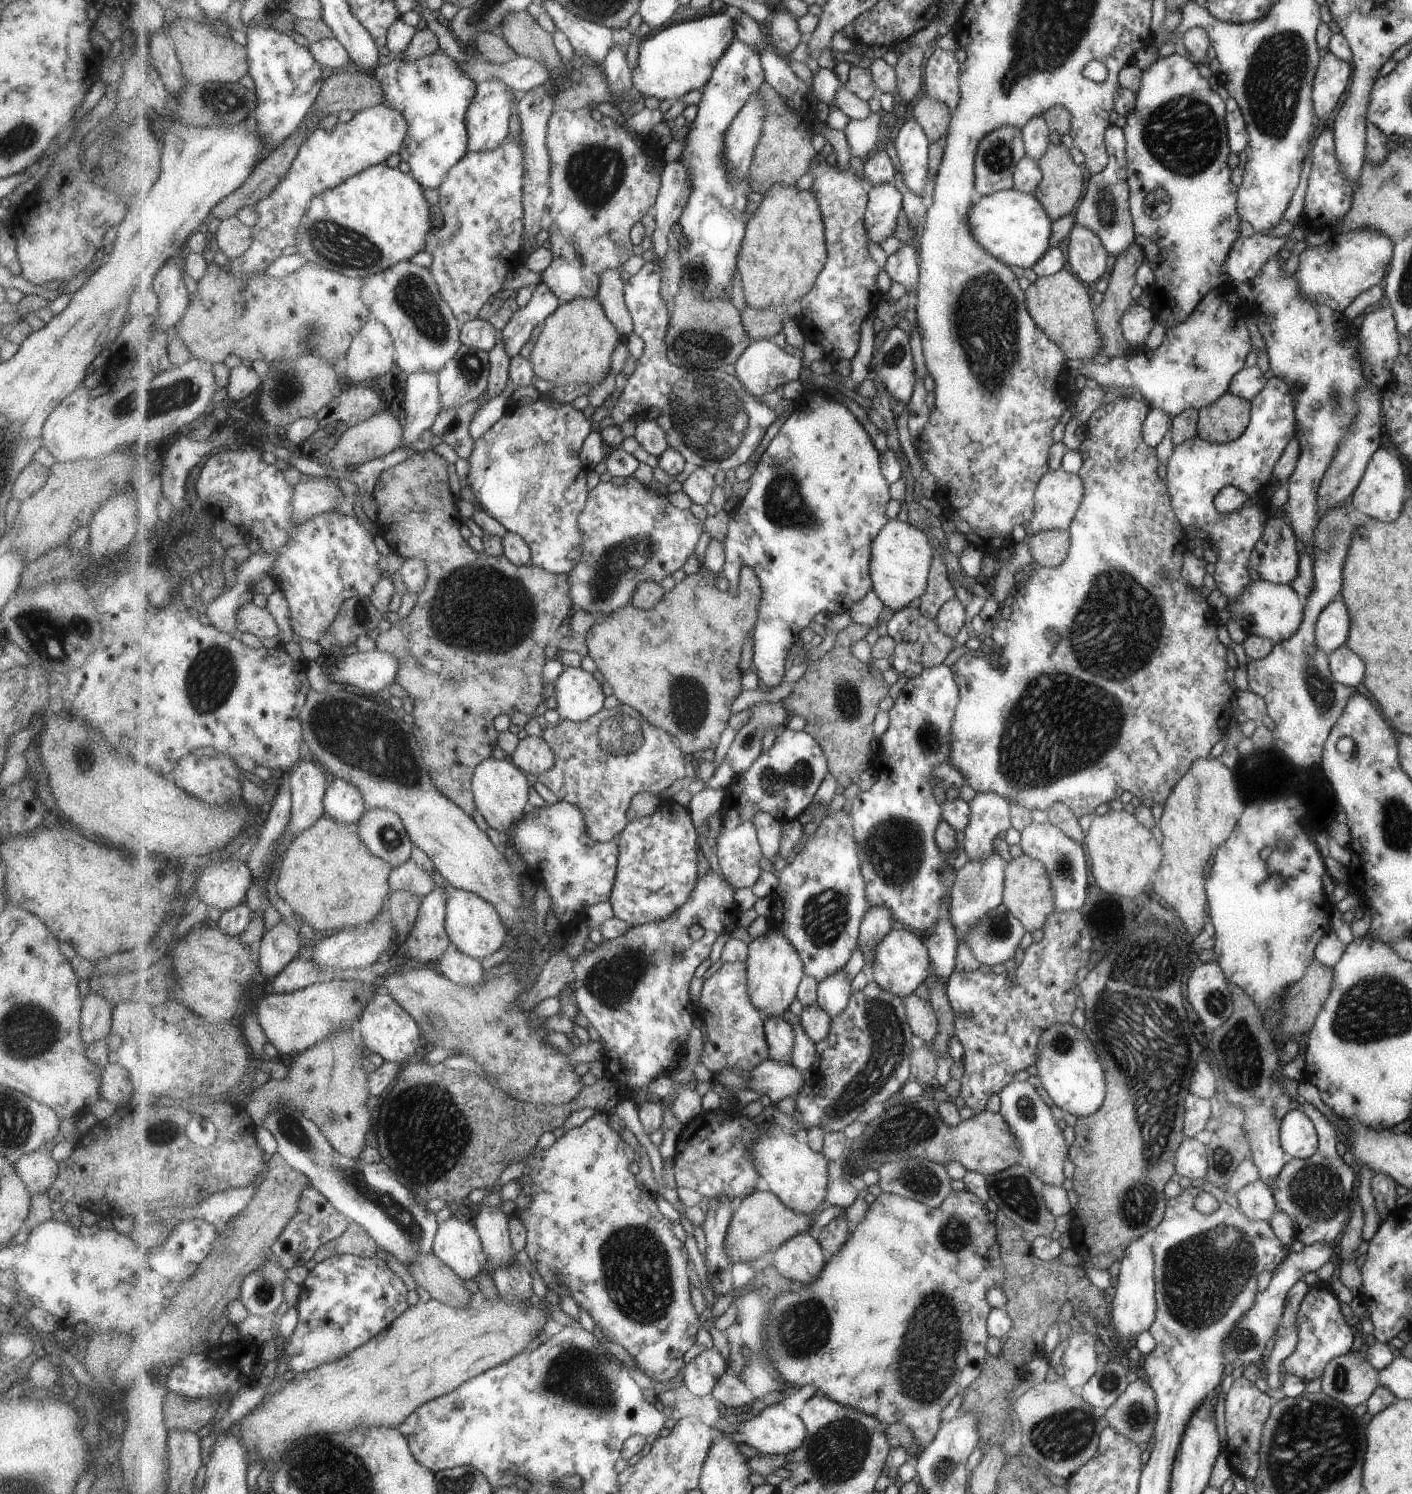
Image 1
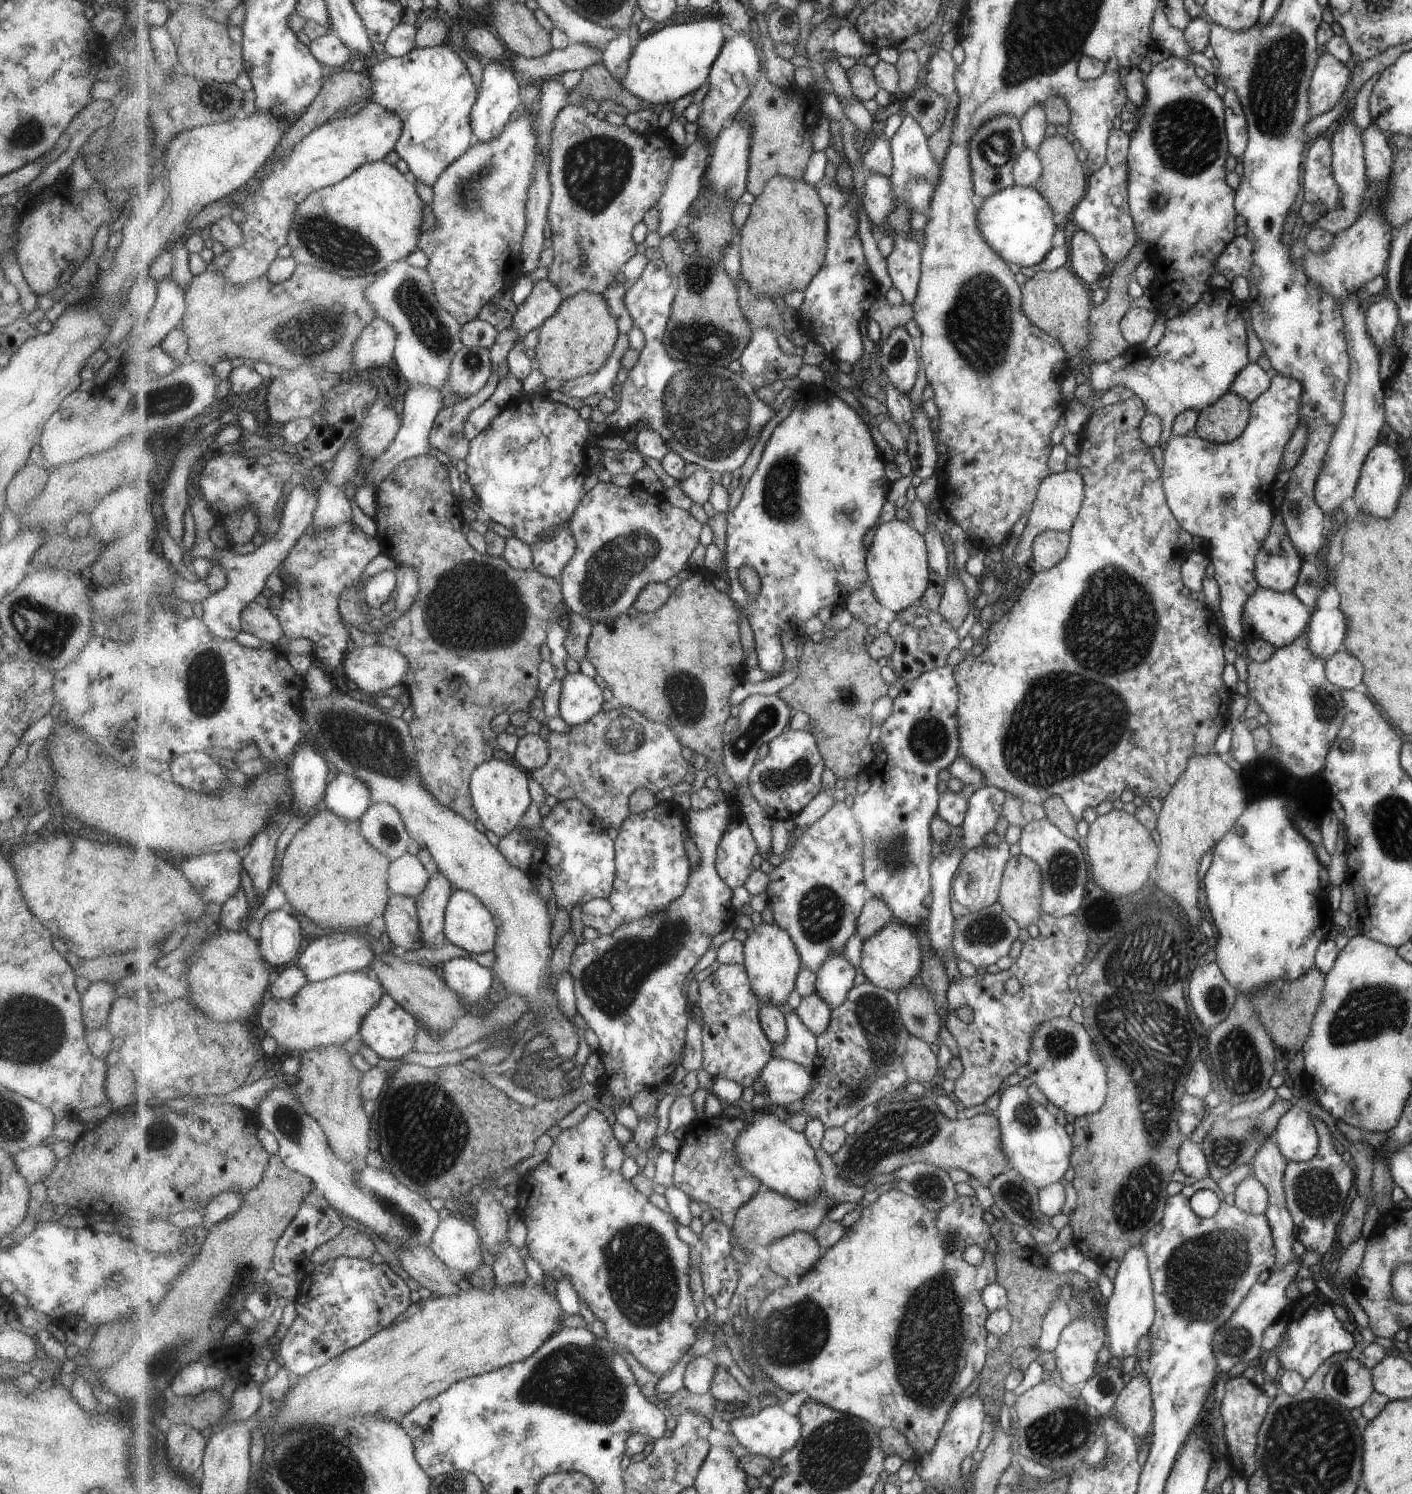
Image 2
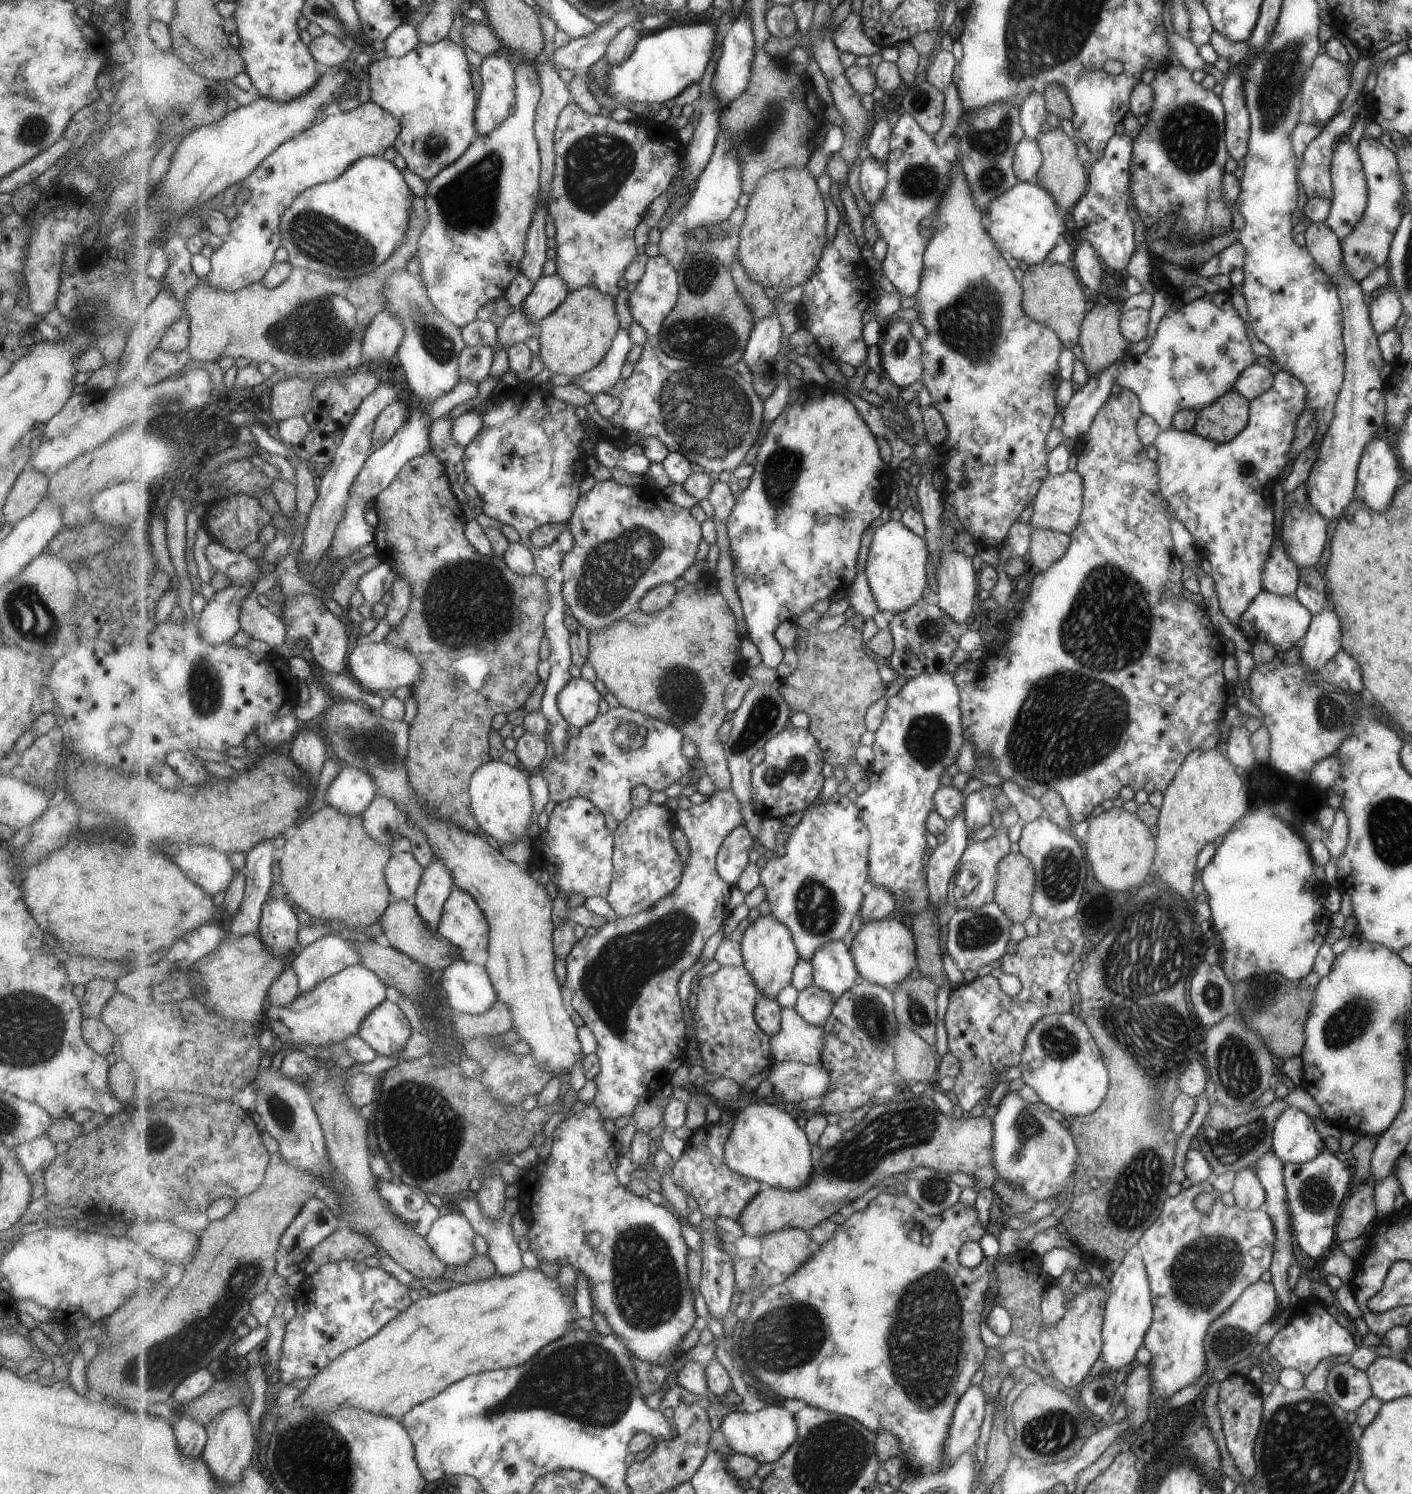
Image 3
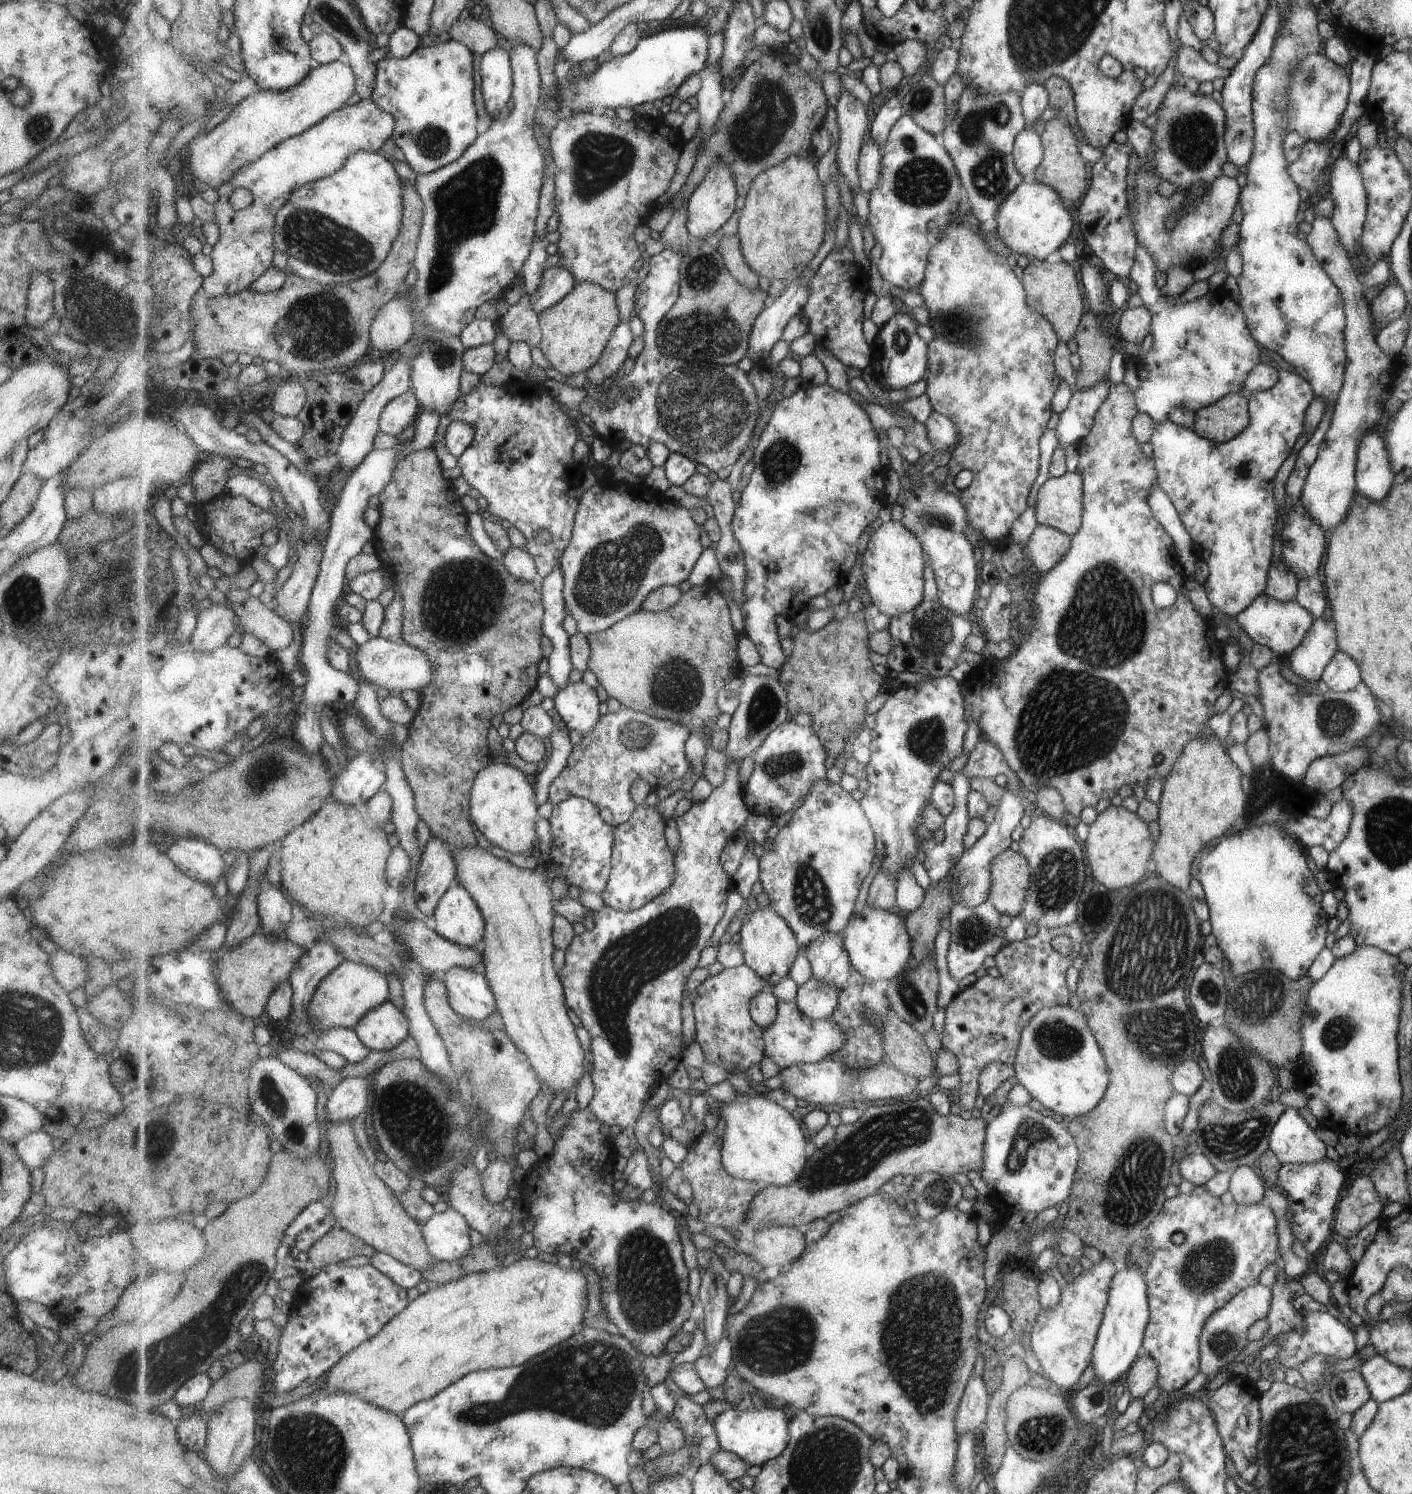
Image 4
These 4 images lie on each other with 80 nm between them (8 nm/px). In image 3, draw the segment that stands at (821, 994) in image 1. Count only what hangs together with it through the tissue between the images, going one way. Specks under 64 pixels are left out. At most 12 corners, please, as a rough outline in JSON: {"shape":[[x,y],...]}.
{"shape":[[845,942],[811,961],[814,984],[838,1001],[860,975]]}

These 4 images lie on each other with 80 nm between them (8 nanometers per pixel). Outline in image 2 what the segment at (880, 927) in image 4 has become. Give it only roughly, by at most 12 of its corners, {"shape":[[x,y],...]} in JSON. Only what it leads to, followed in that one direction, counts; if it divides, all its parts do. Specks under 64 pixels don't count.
{"shape":[[889,923],[863,940],[867,980],[901,991],[922,974],[921,938]]}

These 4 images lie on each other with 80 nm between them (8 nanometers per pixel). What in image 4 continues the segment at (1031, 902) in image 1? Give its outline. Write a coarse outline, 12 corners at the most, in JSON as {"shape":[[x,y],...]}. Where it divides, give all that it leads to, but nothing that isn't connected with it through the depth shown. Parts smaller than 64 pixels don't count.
{"shape":[[1007,847],[990,860],[986,900],[1018,916],[1028,894],[1028,861]]}

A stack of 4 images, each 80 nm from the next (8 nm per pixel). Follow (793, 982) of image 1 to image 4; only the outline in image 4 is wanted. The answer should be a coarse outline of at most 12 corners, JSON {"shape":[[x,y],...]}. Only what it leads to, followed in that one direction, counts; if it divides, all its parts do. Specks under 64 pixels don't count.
{"shape":[[771,906],[747,912],[746,963],[772,986],[802,948]]}

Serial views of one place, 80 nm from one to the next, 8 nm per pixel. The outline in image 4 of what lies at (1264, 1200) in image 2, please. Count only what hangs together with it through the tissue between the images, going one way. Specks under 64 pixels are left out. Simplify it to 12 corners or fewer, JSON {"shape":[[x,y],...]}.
{"shape":[[1254,1167],[1232,1170],[1228,1191],[1238,1205],[1257,1204],[1264,1183]]}

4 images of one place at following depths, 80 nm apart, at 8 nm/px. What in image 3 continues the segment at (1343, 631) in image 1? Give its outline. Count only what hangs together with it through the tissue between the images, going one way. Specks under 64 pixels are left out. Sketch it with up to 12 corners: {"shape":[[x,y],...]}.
{"shape":[[1335,609],[1311,615],[1301,662],[1317,672],[1339,651]]}

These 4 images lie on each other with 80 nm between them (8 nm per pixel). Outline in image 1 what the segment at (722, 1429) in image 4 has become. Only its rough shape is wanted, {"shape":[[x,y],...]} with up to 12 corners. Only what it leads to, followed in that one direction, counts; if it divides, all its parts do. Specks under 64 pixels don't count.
{"shape":[[783,1404],[740,1426],[759,1453],[788,1456],[803,1446],[807,1425]]}

